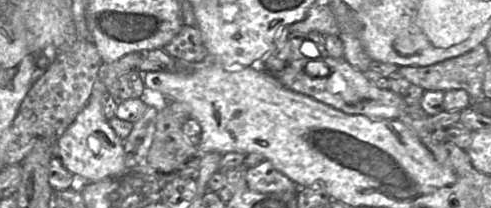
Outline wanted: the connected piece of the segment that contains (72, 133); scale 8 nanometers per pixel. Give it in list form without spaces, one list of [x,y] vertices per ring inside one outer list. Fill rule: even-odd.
[[[133,52],[115,62],[102,64],[87,105],[57,141],[58,158],[64,168],[71,174],[82,177],[87,183],[95,183],[110,177],[120,177],[130,170],[125,166],[124,141],[117,136],[110,126],[109,120],[105,118],[101,100],[103,95],[108,92],[107,87],[118,82],[121,75],[138,69],[144,55],[145,52]]]

